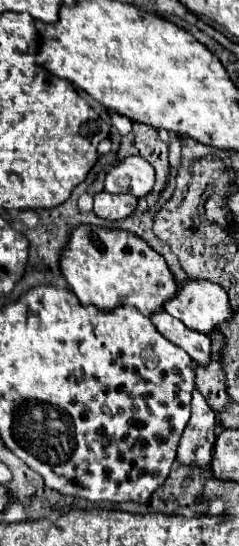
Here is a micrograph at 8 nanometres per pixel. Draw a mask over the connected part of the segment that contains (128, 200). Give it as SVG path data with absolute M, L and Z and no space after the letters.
M100 191L94 195L94 213L102 219L124 219L136 209L136 197L130 193L112 195L108 191Z

